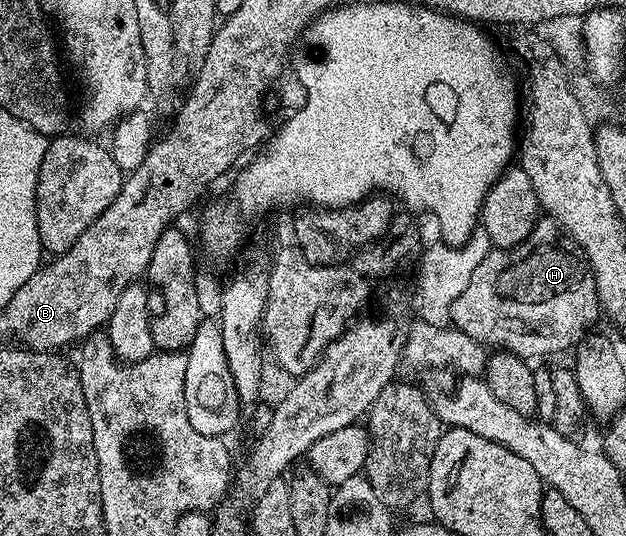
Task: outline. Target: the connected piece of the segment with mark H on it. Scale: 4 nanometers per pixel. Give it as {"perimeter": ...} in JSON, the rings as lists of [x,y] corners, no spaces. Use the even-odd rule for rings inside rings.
{"perimeter":[[[548,217],[538,218],[532,233],[517,247],[492,249],[475,268],[474,279],[468,282],[467,289],[455,300],[448,318],[458,331],[467,333],[476,343],[489,349],[510,351],[512,355],[526,361],[534,361],[540,355],[557,355],[577,346],[585,335],[598,325],[597,318],[602,318],[603,304],[597,296],[597,282],[584,254],[576,250],[568,251],[557,240],[559,228]],[[481,279],[497,279],[497,287],[489,287],[486,291],[477,291]]]}

